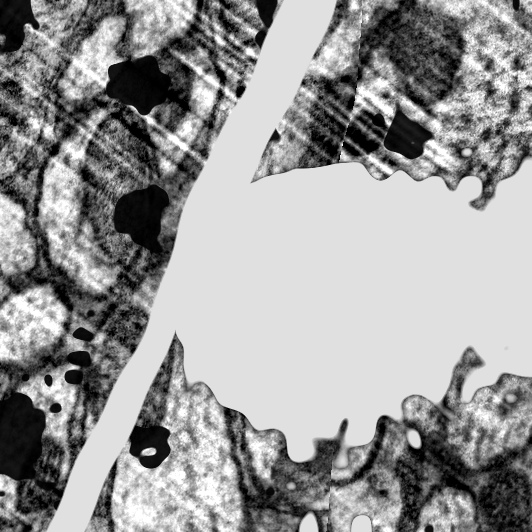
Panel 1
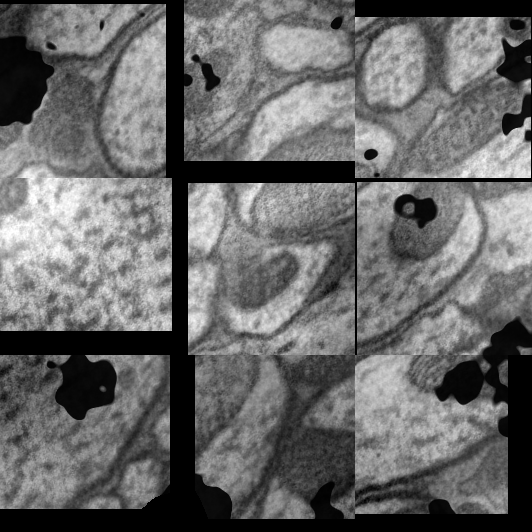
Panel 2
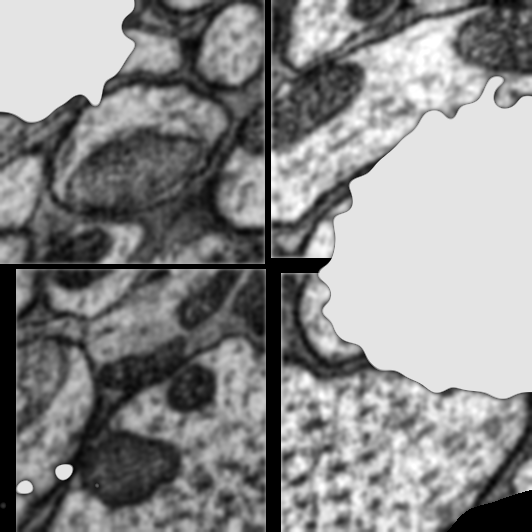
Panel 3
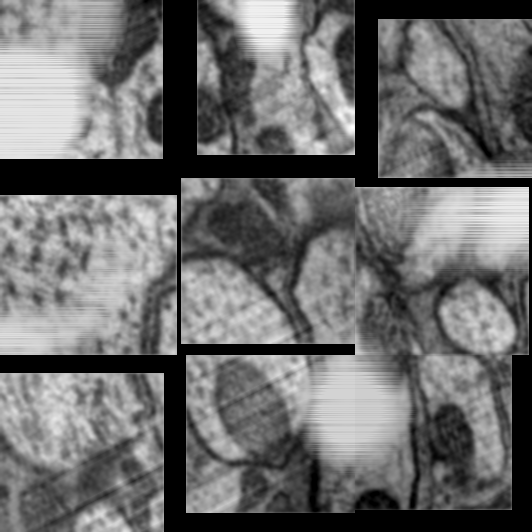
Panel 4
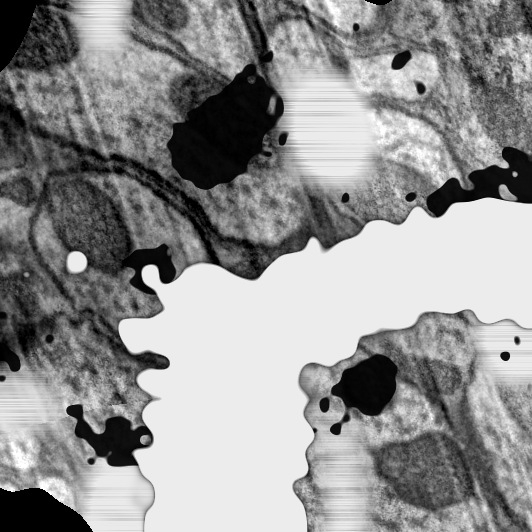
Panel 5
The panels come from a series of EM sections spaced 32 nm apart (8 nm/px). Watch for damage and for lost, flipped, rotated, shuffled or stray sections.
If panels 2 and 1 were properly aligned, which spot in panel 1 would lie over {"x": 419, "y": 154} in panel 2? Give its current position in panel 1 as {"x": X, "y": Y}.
{"x": 122, "y": 309}

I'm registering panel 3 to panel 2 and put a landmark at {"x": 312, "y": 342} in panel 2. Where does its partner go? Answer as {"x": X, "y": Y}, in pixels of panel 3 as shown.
{"x": 135, "y": 326}

